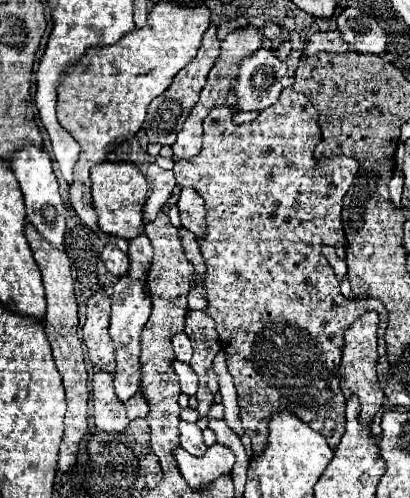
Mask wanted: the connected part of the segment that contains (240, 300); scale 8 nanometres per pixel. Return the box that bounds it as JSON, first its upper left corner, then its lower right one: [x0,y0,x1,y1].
[173,87,387,459]

